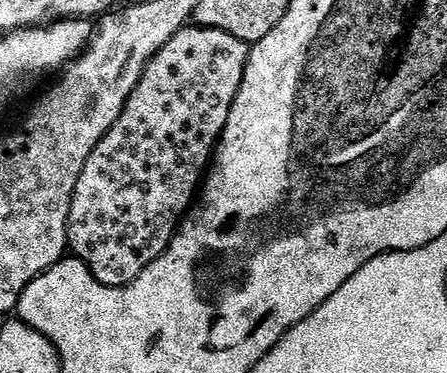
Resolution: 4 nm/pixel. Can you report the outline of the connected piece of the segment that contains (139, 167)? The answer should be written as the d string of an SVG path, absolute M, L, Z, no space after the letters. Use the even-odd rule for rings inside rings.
M198 24L184 26L182 30L175 33L173 40L169 40L169 44L165 44L165 48L161 48L161 52L157 52L157 56L153 56L149 60L137 88L133 88L133 92L125 104L117 124L113 124L113 128L109 128L109 132L103 137L101 144L97 144L97 148L93 148L93 152L89 152L89 160L85 160L85 168L81 168L81 176L77 176L77 188L73 192L73 200L69 208L67 245L70 253L86 264L91 275L101 285L128 286L133 279L141 276L141 272L145 272L145 268L149 268L149 264L153 264L153 260L160 258L169 248L169 244L175 238L176 230L181 225L181 219L190 211L196 201L197 191L212 165L219 138L223 135L223 129L229 120L229 112L237 100L237 92L243 83L247 58L250 54L251 46L237 40L237 36L233 36L229 32L214 30Z

